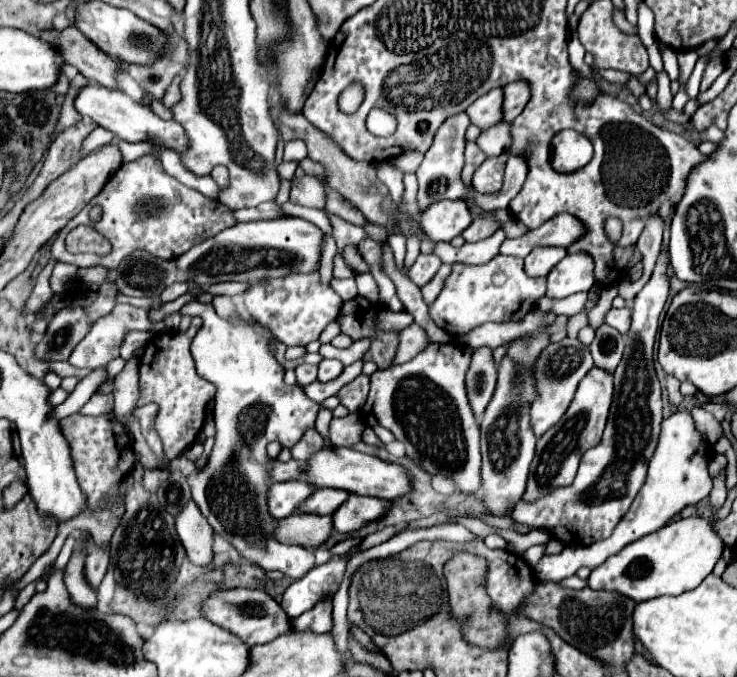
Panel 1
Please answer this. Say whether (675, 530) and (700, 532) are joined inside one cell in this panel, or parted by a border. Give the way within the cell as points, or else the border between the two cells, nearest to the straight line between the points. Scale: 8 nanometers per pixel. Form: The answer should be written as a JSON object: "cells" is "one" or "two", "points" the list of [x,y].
{"cells":"one","points":[[687,533]]}

